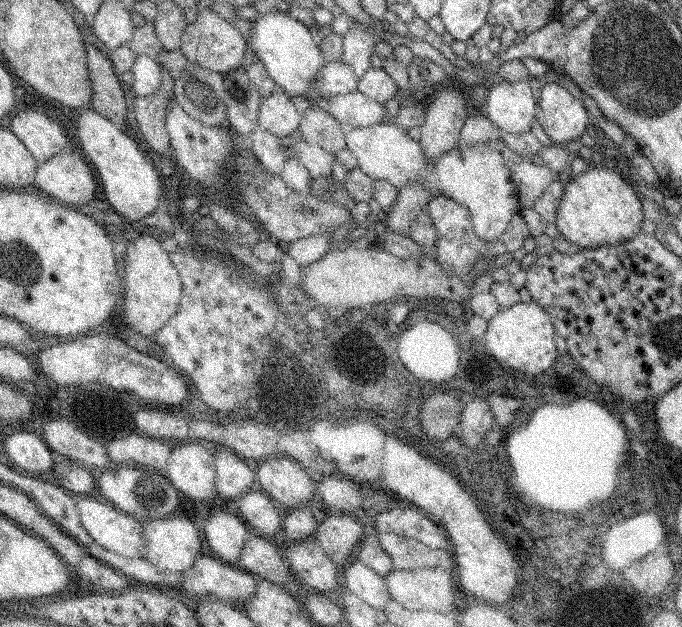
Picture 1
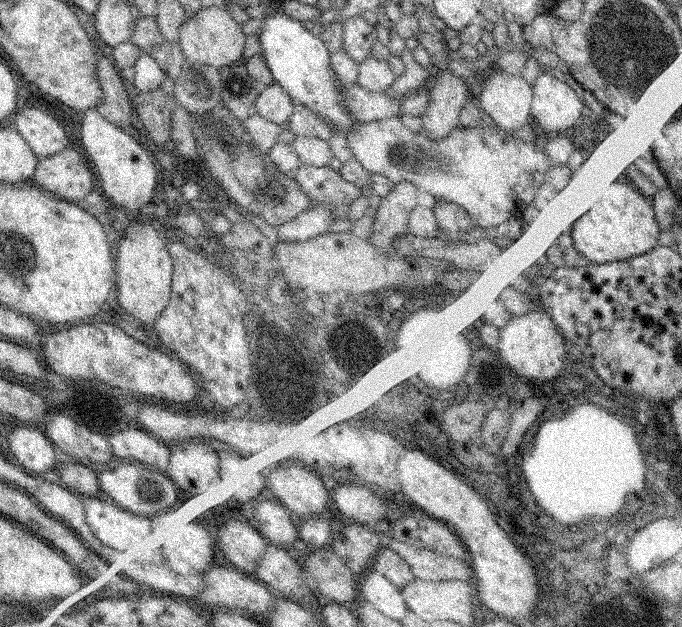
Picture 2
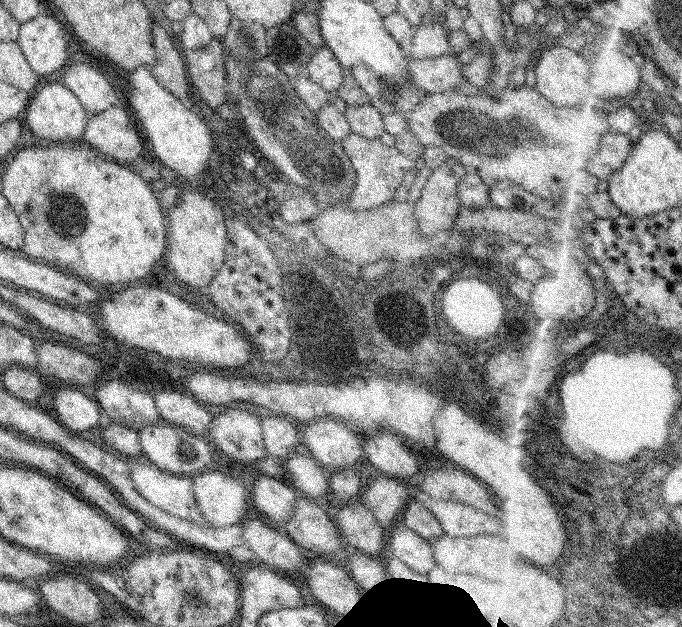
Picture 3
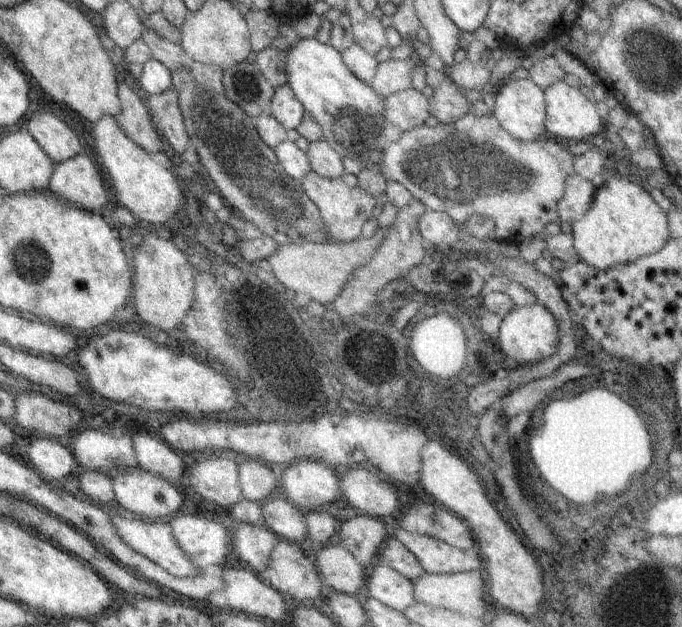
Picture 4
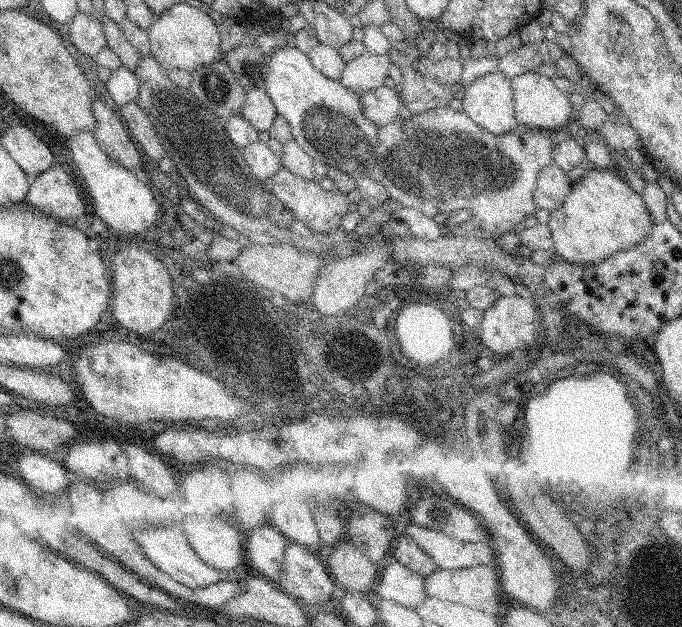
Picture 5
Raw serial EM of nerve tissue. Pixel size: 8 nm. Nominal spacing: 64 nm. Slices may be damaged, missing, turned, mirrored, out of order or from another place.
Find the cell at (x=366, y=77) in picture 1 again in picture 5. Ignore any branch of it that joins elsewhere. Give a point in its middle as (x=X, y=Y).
(x=367, y=72)

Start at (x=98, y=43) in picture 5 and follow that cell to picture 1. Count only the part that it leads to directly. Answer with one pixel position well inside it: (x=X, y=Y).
(x=112, y=25)

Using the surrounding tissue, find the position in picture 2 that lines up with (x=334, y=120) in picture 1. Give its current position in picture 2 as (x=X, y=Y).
(x=327, y=112)

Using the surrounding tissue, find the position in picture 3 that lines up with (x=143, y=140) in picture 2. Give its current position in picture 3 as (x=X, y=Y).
(x=189, y=102)

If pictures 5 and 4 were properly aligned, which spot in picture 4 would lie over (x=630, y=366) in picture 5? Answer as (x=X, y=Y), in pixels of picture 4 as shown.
(x=651, y=379)

